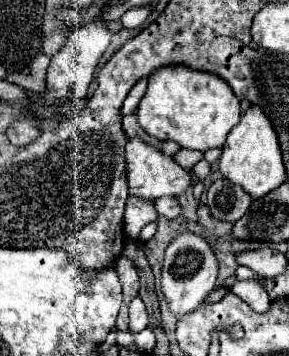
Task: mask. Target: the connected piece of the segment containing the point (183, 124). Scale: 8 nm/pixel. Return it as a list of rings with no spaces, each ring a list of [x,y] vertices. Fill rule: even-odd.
[[[167,66],[149,76],[149,88],[139,102],[137,116],[141,128],[157,140],[173,140],[181,148],[207,152],[225,144],[227,134],[241,120],[241,108],[231,88],[219,76],[183,66]]]

